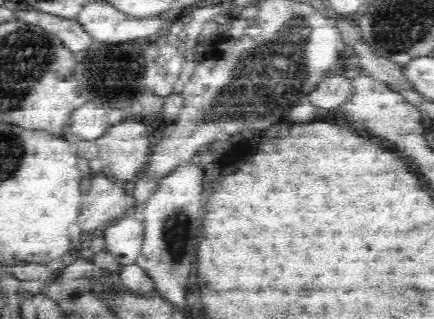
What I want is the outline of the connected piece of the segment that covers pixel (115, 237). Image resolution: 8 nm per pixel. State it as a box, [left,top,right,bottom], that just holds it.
[103,215,144,267]

